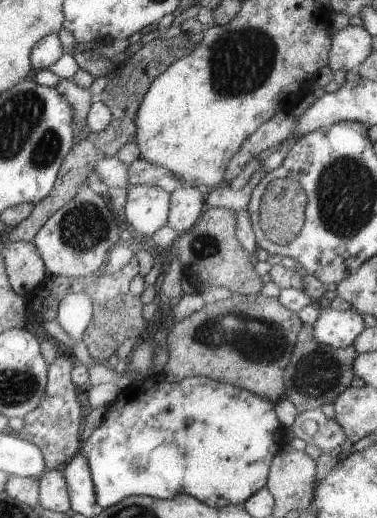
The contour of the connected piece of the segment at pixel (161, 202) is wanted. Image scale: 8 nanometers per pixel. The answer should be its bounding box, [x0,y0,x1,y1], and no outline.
[123,185,170,240]

